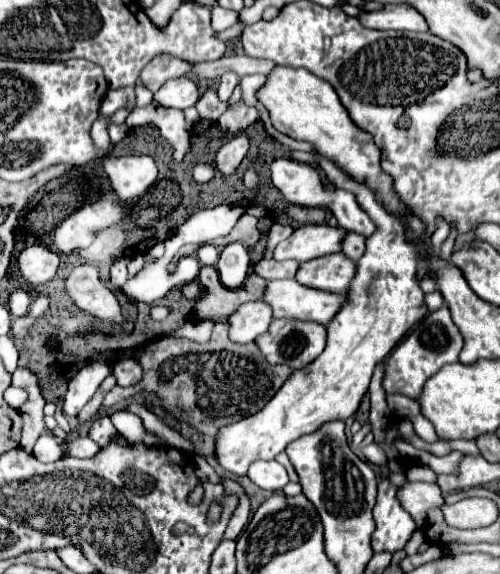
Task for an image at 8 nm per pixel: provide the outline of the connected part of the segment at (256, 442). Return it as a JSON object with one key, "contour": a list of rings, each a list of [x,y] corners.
{"contour":[[[316,156],[326,178],[336,186],[356,194],[362,210],[376,224],[376,232],[366,240],[366,254],[358,260],[356,278],[346,294],[348,302],[326,326],[328,344],[324,352],[306,368],[294,370],[282,384],[278,394],[254,416],[244,418],[232,426],[224,426],[216,438],[216,456],[224,470],[246,476],[246,470],[256,460],[274,460],[286,450],[294,438],[312,434],[332,420],[346,422],[360,408],[362,398],[368,392],[376,364],[380,364],[404,334],[424,318],[424,294],[414,280],[418,246],[406,240],[402,222],[384,212],[380,204],[372,204],[372,196],[360,196],[360,184],[348,180],[332,162]]]}

